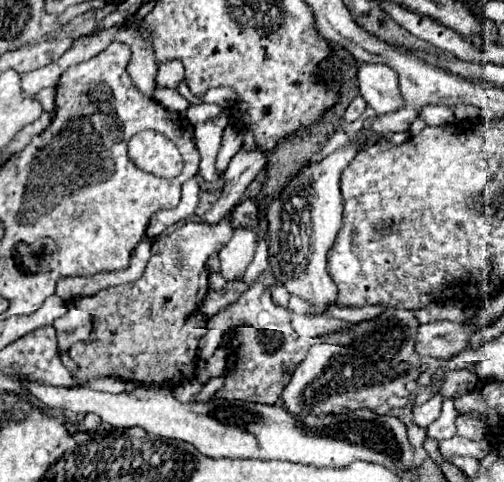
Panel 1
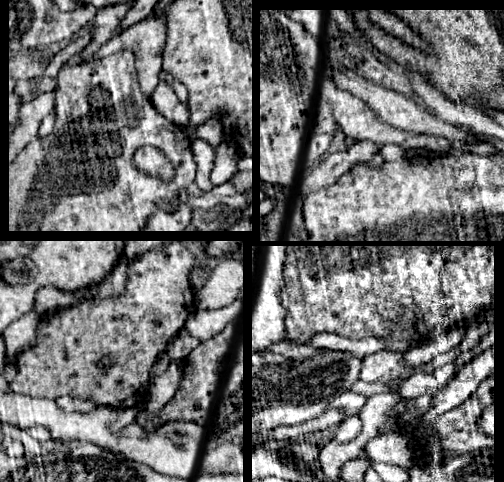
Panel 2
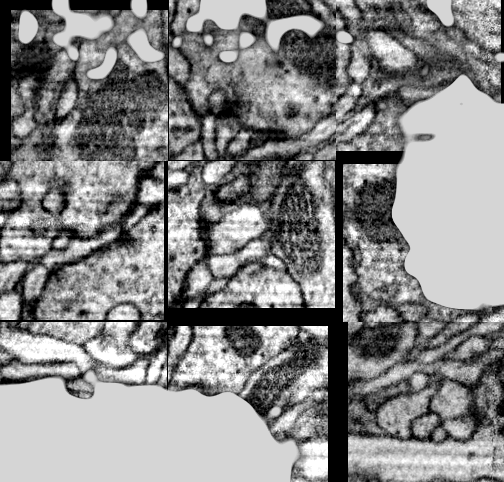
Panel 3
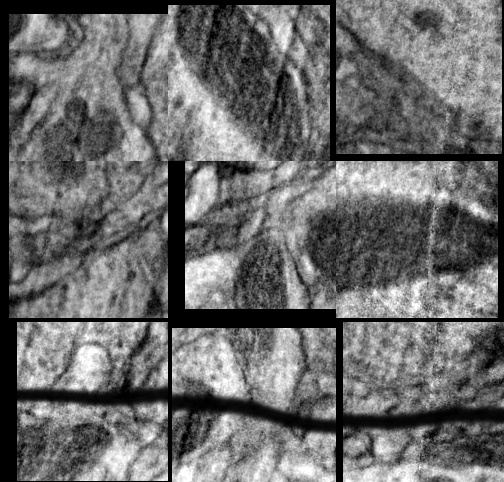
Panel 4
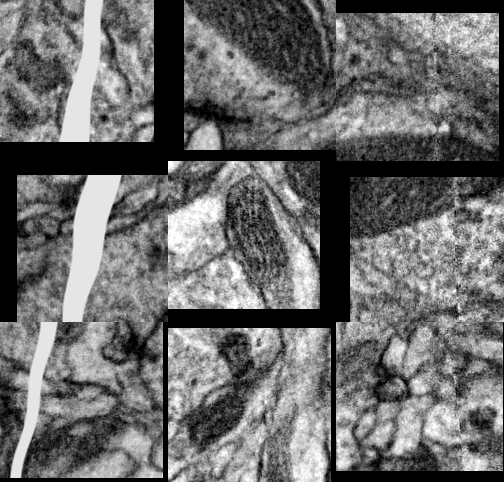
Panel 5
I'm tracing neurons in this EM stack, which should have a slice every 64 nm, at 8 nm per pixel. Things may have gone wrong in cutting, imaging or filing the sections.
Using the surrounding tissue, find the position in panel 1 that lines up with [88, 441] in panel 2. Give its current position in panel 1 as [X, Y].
[141, 423]

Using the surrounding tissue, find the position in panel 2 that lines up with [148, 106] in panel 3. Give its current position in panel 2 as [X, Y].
[131, 128]

